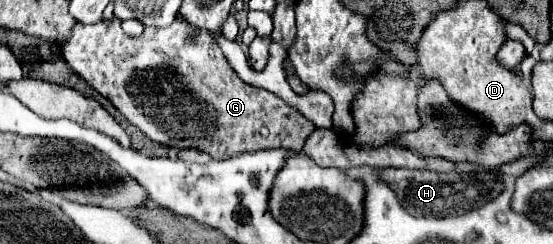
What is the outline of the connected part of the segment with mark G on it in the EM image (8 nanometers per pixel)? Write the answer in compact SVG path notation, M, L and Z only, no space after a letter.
M114 17L114 21L100 21L100 23L94 23L94 25L82 25L78 23L74 27L74 33L72 37L62 45L62 57L64 61L68 63L68 67L72 71L76 71L92 89L96 89L102 97L110 99L114 103L114 107L132 123L136 125L148 139L156 141L156 143L162 143L166 147L176 147L176 149L184 149L184 147L194 147L194 149L200 149L204 153L208 153L212 159L228 159L228 157L236 157L240 153L246 153L246 151L258 151L258 149L268 149L268 147L284 147L284 149L294 149L294 151L300 151L306 137L314 131L314 123L308 121L298 109L290 107L288 103L284 103L280 97L276 97L274 93L266 91L266 89L260 89L260 87L252 87L248 83L244 83L228 65L226 57L222 55L220 47L216 45L216 41L210 37L210 33L186 23L184 19L176 17L172 25L168 27L146 27L144 33L140 37L128 37L122 27L120 27L120 21Z

